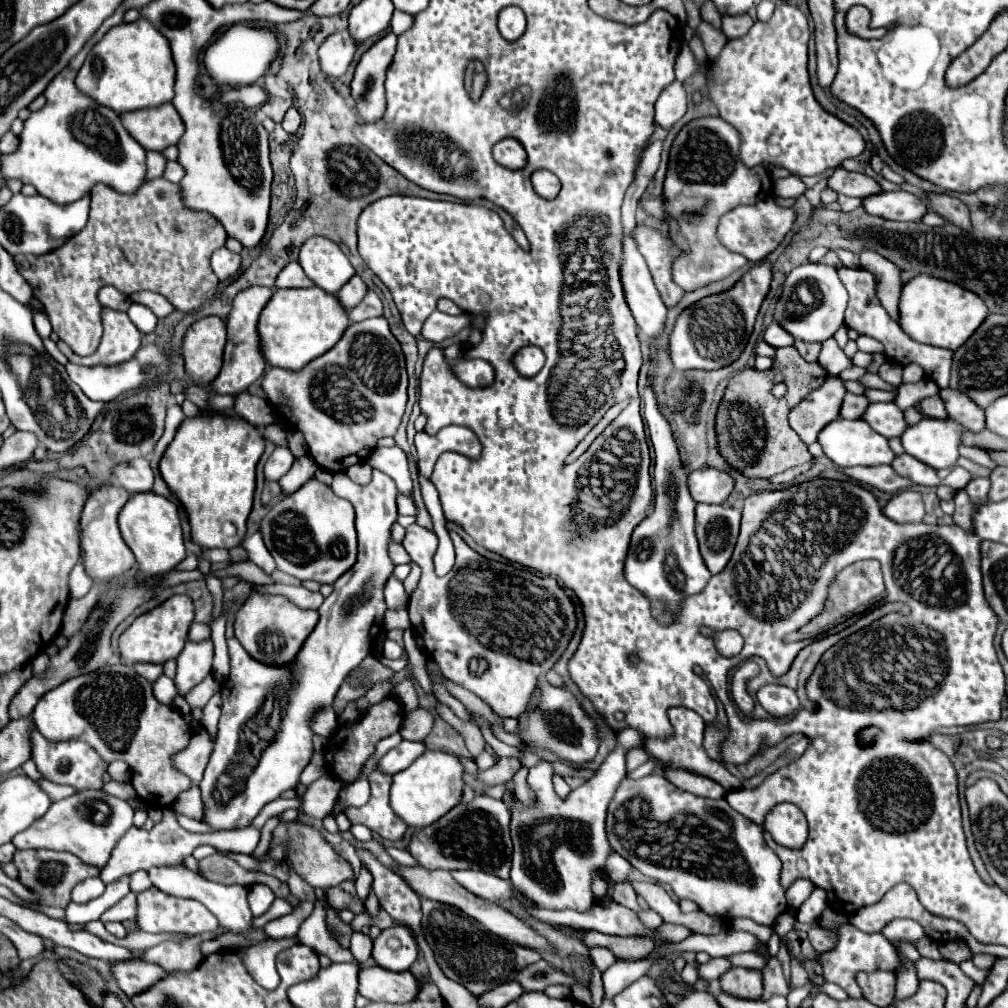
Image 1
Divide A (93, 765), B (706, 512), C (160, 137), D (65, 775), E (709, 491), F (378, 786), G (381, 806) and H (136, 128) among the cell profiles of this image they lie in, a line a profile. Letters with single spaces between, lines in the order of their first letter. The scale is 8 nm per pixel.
A D
B
C H
E
F G

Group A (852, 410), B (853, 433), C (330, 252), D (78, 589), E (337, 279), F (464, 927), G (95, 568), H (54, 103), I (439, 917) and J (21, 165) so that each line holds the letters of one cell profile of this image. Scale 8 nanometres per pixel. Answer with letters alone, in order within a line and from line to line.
A
B
C E
D
F I
G
H J

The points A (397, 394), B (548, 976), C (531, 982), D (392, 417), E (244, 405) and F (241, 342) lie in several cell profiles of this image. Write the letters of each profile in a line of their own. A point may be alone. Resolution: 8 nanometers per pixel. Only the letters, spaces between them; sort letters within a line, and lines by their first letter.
A D
B C
E
F

